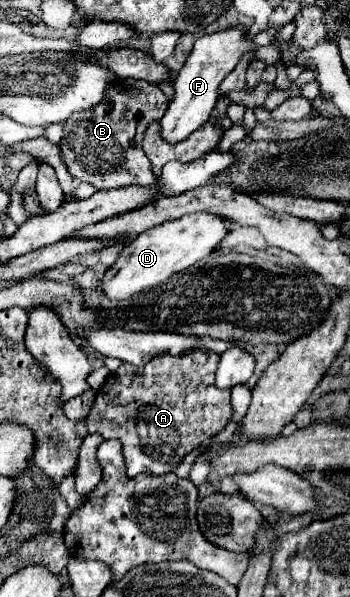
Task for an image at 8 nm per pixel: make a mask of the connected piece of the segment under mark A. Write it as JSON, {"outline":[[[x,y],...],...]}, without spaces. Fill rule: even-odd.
{"outline":[[[201,347],[185,351],[181,355],[163,353],[159,357],[153,357],[153,361],[149,361],[145,367],[123,363],[105,379],[95,397],[95,403],[87,417],[89,433],[97,431],[105,439],[119,439],[123,443],[123,457],[129,477],[151,471],[173,471],[187,453],[197,449],[203,441],[221,433],[233,417],[231,389],[219,389],[215,385],[215,369],[217,353]]]}

